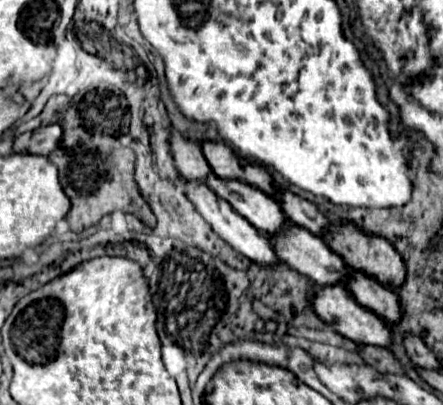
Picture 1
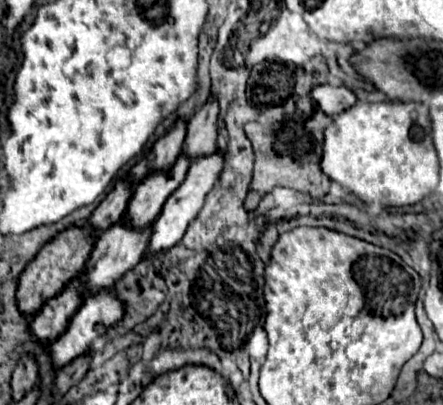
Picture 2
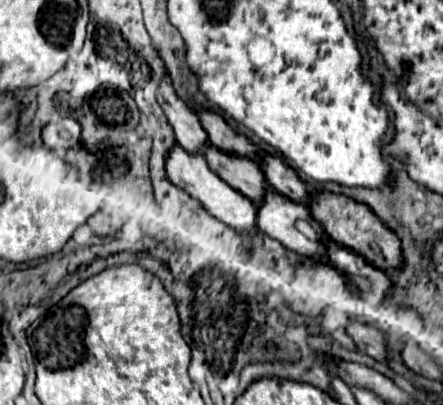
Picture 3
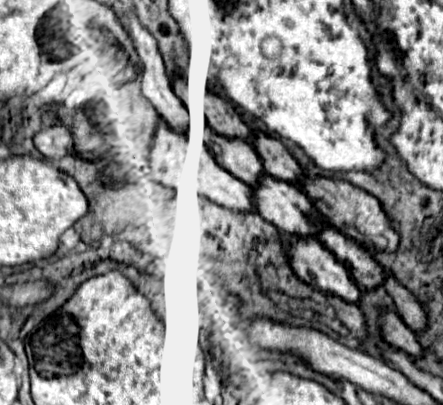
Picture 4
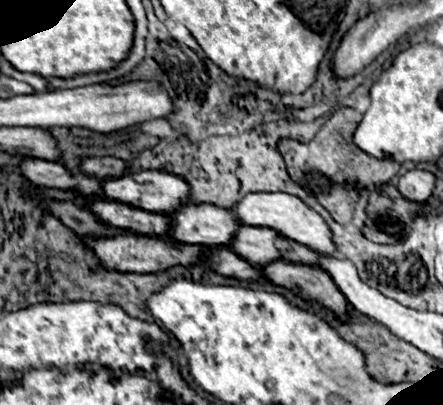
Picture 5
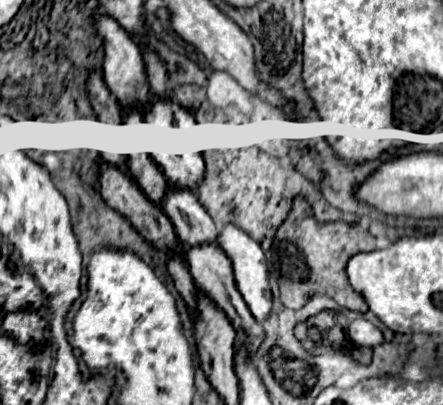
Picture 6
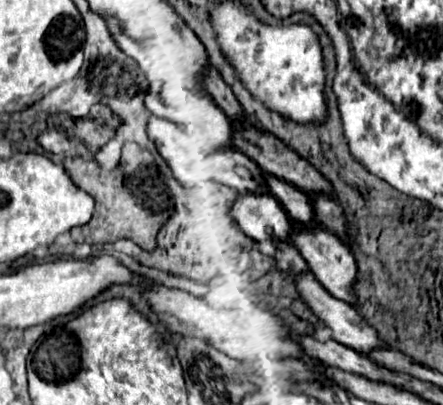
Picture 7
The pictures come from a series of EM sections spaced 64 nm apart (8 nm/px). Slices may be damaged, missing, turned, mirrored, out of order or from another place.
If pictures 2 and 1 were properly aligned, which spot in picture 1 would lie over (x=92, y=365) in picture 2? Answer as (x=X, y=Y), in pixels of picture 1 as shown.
(x=337, y=343)

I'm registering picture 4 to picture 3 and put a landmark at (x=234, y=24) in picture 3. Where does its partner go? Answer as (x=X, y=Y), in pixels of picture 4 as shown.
(x=244, y=19)

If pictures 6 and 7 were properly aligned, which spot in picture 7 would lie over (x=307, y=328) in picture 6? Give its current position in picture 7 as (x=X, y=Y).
(x=114, y=127)

